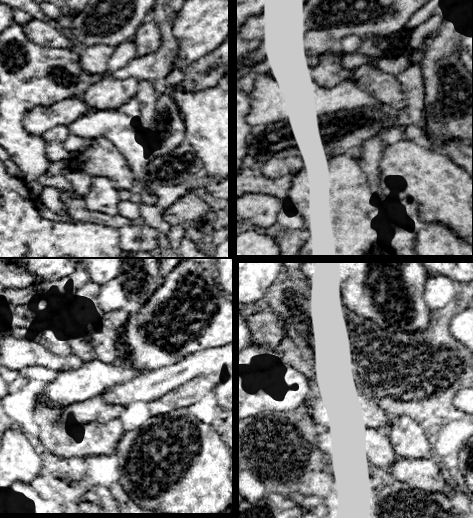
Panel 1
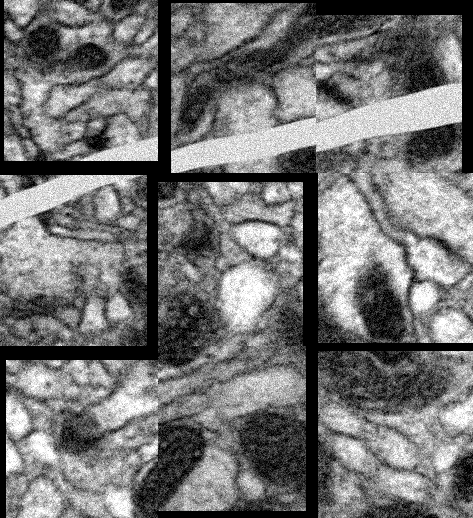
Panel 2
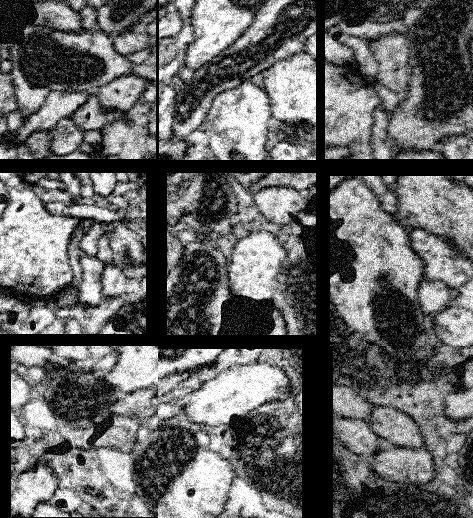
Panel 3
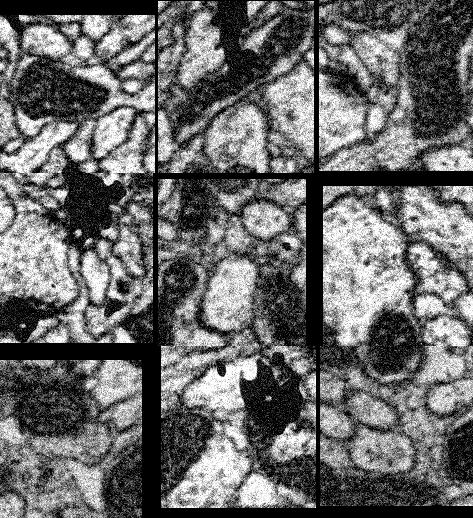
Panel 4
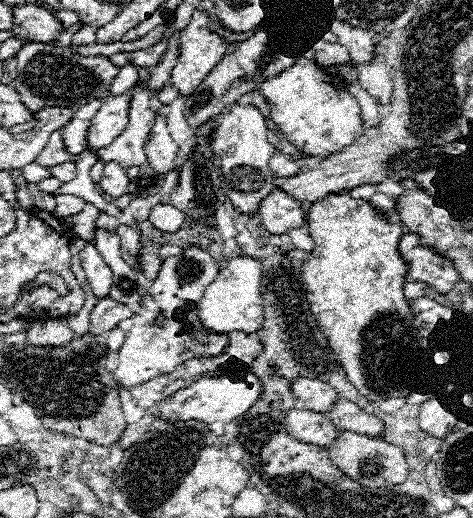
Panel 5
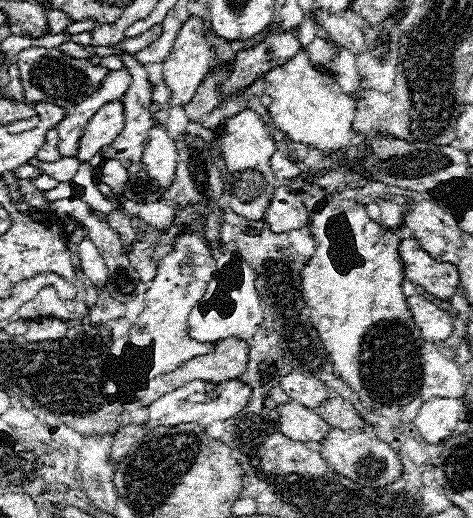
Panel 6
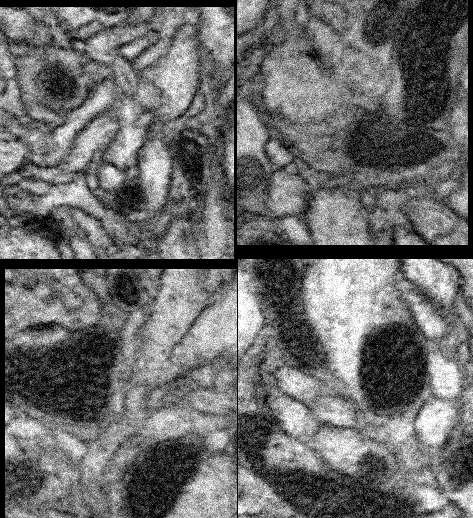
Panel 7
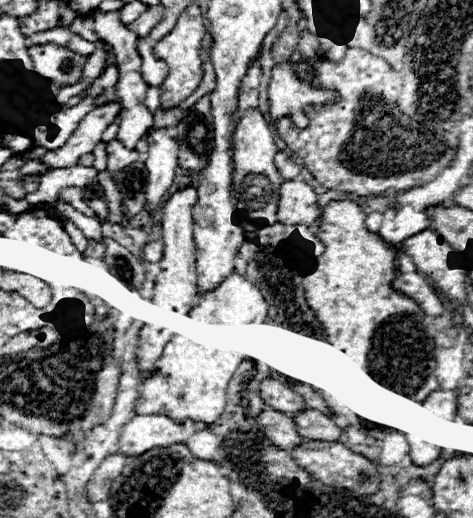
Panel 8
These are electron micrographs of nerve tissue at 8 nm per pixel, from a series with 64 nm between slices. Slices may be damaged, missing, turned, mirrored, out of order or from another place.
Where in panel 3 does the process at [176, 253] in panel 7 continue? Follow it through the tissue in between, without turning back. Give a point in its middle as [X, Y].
[194, 316]

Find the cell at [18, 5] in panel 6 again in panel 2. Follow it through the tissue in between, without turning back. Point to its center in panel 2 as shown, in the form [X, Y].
[70, 13]

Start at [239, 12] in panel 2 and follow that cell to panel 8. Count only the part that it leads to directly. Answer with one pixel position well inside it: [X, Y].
[182, 49]

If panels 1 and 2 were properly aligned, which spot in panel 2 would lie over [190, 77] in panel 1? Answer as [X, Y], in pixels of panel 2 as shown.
[225, 66]

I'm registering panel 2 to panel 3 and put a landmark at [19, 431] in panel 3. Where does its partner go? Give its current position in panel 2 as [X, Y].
[19, 467]

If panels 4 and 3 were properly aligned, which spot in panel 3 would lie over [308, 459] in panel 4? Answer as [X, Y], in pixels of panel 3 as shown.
[291, 473]

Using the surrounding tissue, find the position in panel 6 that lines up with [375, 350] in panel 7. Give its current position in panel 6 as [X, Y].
[374, 351]

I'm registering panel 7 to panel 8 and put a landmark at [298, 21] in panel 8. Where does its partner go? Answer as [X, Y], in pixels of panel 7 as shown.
[286, 18]

